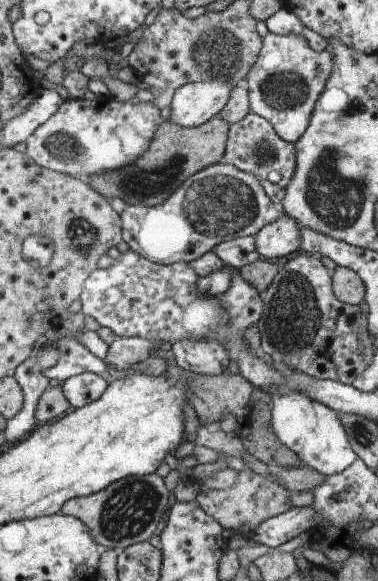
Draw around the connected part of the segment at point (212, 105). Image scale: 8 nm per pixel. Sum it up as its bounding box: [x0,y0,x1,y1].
[170,77,236,128]

